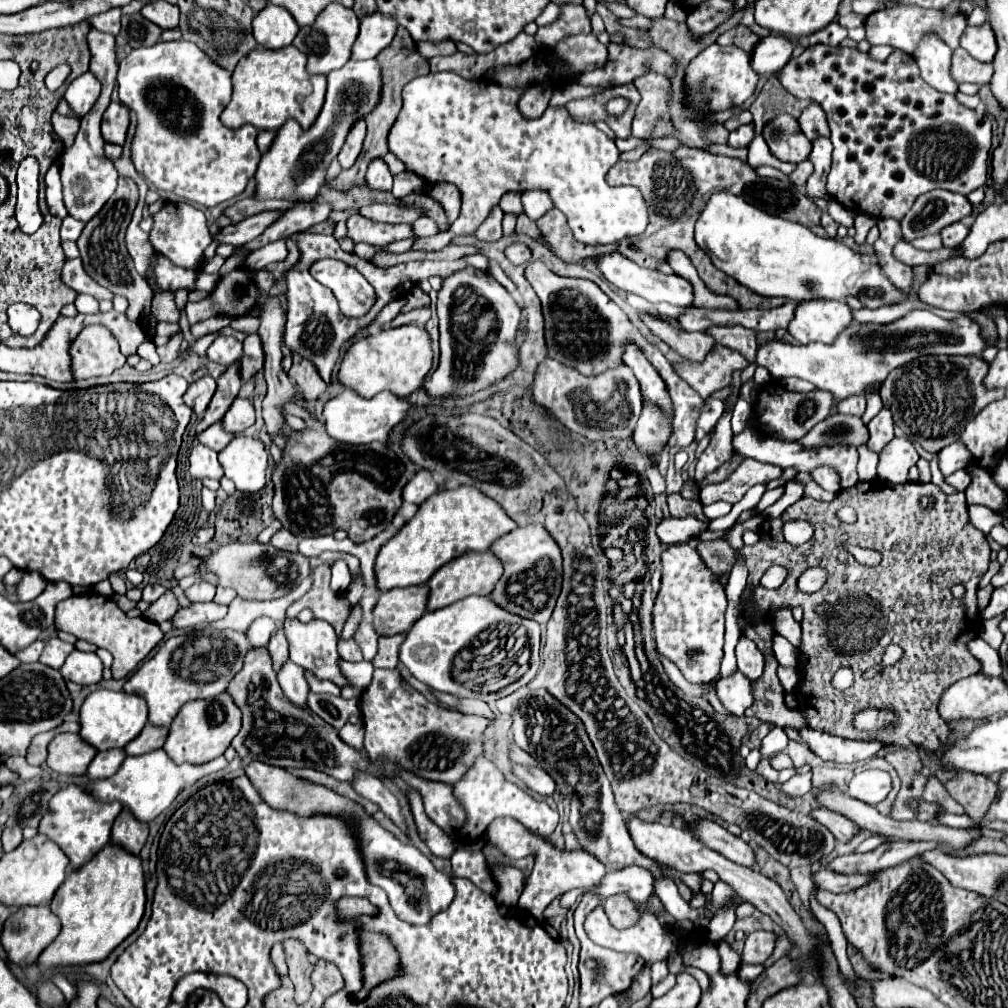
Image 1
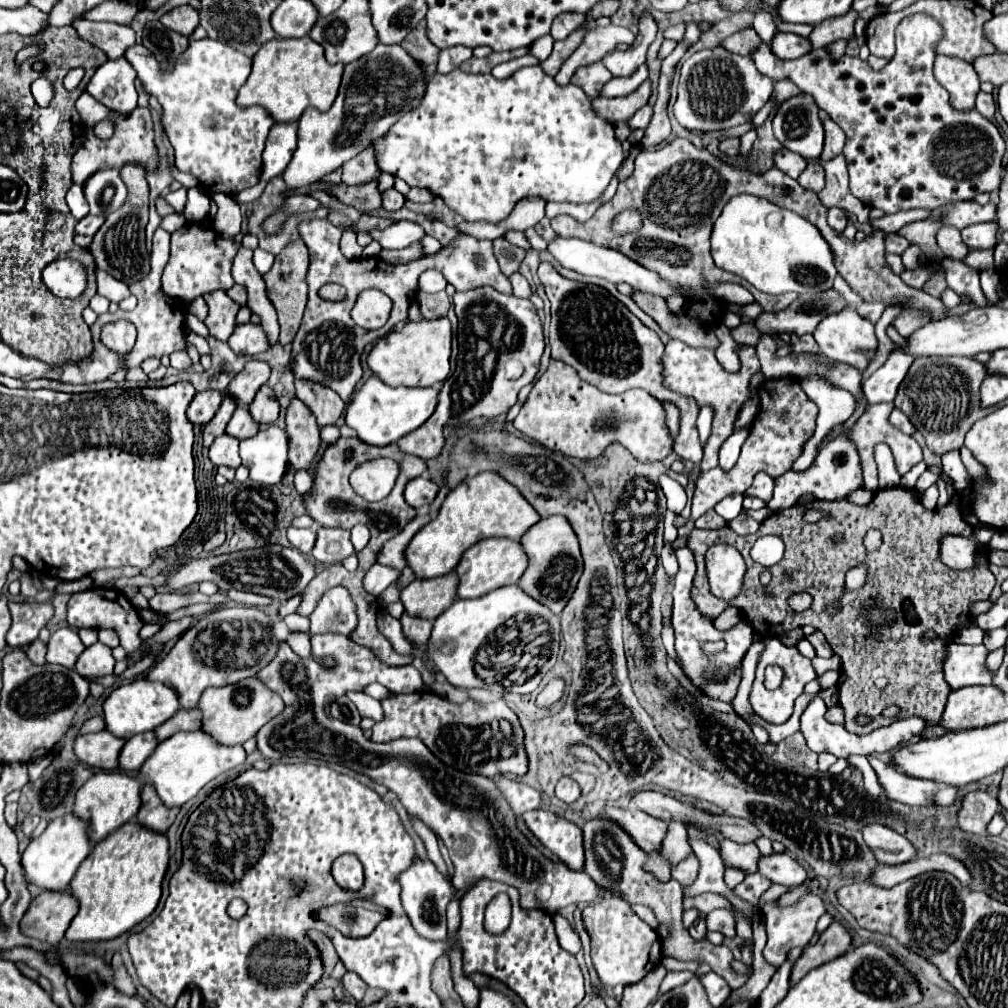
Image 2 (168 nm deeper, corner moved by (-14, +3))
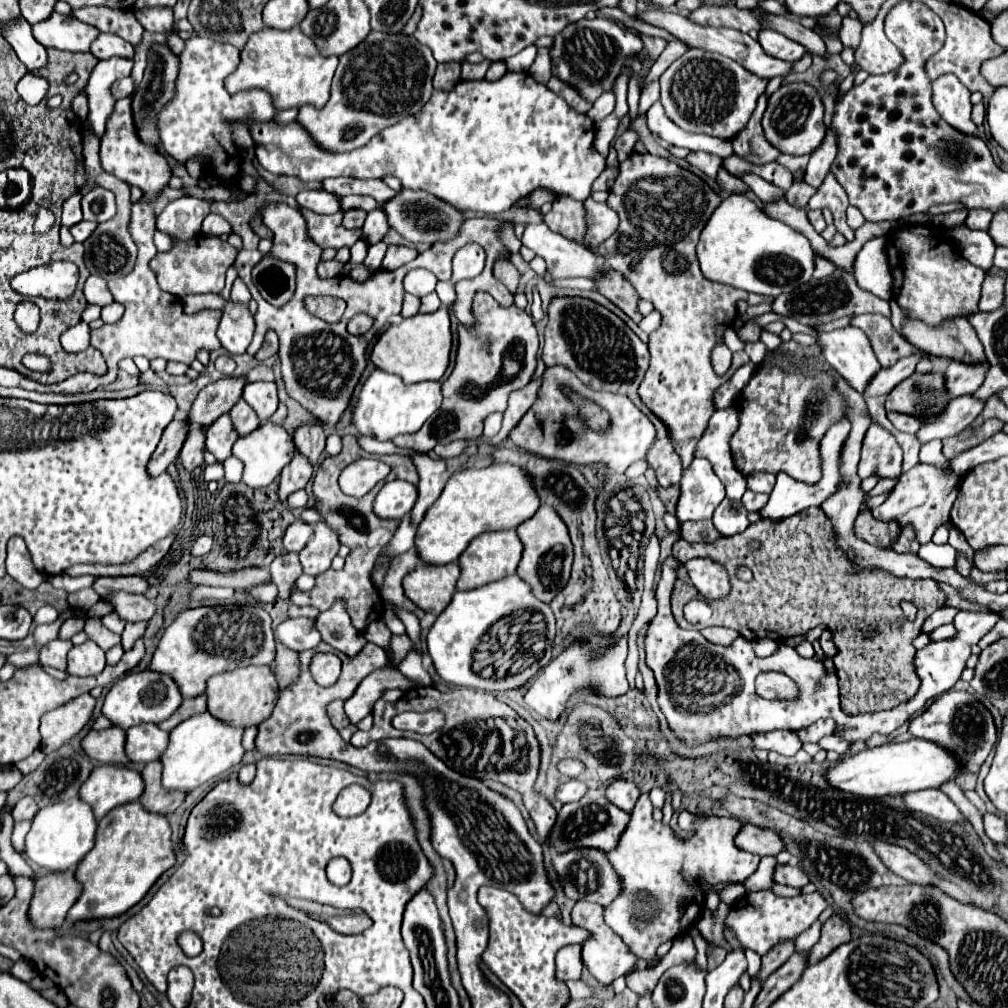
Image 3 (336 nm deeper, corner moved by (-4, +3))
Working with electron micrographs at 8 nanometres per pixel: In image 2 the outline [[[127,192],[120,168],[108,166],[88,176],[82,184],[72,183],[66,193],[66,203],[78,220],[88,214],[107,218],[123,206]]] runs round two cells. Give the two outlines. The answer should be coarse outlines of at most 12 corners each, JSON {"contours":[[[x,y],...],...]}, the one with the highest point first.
{"contours":[[[108,166],[82,183],[89,214],[108,217],[123,206],[127,186]],[[71,184],[66,203],[78,220],[89,214],[82,184]]]}

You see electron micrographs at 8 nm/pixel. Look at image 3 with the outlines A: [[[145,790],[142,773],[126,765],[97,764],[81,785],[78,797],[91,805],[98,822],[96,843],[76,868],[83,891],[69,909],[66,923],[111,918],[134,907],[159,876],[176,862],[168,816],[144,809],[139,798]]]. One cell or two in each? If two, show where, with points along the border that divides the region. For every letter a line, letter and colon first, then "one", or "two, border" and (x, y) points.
A: two, border (138, 800), (135, 799), (113, 807), (97, 821)

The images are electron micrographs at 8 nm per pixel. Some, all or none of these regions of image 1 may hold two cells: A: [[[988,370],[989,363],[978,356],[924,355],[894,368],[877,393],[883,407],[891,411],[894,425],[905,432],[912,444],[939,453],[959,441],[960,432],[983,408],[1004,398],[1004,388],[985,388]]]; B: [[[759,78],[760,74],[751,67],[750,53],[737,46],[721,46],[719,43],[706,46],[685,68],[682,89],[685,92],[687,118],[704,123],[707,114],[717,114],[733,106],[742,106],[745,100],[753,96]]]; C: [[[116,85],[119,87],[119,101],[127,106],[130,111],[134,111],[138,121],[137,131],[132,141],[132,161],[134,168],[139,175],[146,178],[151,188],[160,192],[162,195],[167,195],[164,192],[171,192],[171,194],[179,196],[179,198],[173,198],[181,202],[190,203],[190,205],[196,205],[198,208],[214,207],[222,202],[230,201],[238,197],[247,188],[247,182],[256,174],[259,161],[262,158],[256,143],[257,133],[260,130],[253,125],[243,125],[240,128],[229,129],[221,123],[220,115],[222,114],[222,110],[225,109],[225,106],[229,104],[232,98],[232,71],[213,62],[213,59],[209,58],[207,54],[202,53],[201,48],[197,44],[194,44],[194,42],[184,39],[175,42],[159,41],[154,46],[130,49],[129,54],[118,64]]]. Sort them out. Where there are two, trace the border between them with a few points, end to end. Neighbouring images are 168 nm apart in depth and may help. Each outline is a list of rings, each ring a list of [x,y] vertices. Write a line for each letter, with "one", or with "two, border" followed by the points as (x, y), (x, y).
A: one
B: one
C: one

